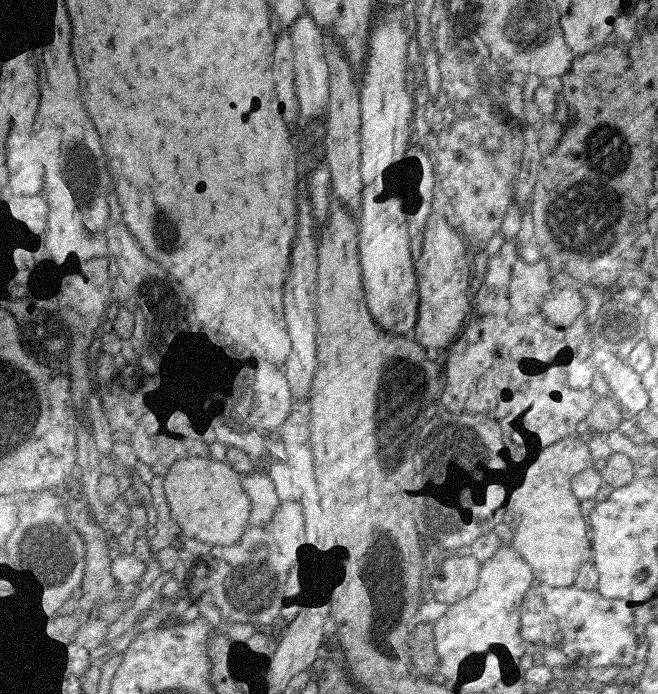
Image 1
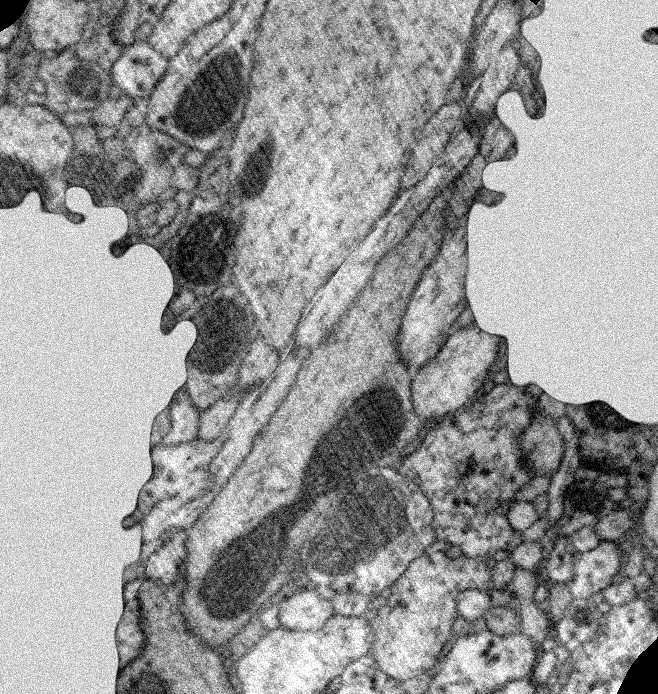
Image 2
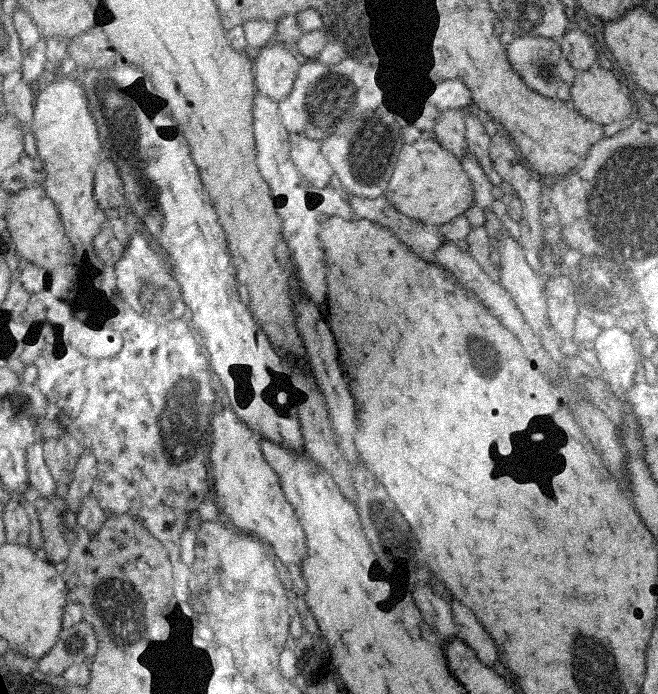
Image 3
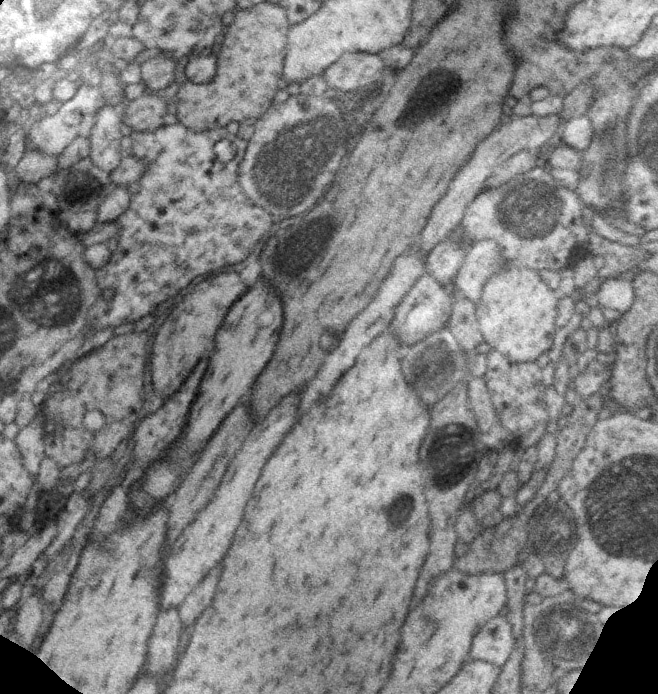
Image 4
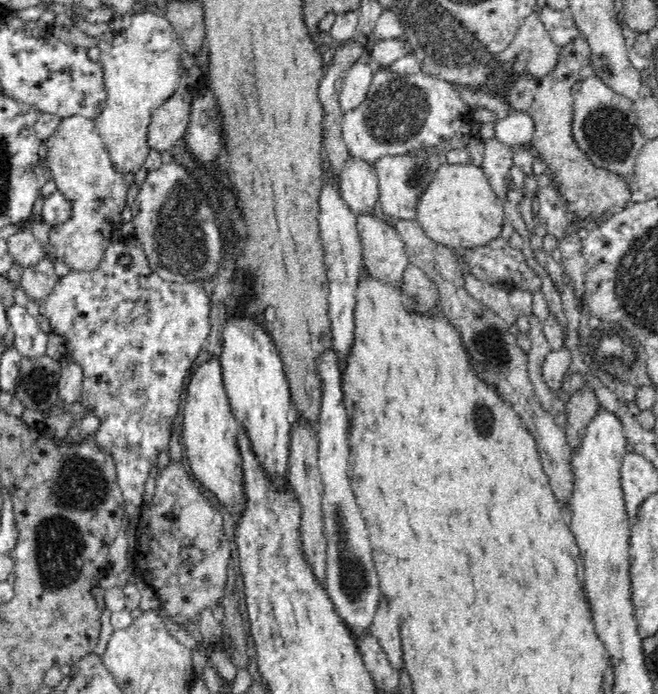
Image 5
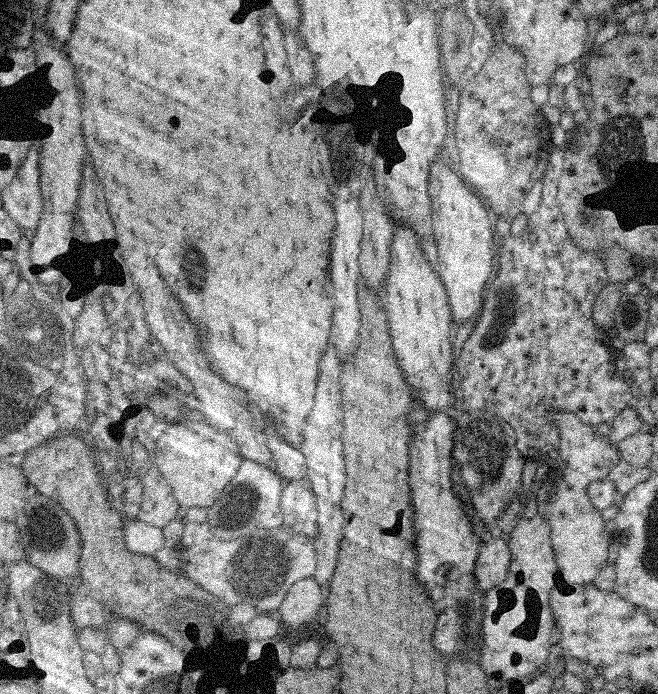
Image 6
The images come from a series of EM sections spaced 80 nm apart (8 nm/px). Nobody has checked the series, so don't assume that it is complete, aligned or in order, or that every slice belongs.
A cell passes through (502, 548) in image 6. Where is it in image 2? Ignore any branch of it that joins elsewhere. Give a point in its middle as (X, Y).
(307, 611)

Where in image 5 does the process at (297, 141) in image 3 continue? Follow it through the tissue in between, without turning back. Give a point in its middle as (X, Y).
(358, 190)

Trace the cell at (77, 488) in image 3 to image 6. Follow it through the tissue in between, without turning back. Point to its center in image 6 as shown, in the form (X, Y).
(604, 314)

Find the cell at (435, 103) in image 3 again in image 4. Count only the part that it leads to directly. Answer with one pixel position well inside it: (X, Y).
(617, 294)

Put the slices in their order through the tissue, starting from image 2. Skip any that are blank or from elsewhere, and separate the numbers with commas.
2, 1, 4, 5, 6, 3

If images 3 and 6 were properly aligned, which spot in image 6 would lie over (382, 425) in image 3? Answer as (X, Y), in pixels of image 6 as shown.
(315, 245)

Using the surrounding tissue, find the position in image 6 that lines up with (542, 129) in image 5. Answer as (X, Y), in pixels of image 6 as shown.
(113, 539)

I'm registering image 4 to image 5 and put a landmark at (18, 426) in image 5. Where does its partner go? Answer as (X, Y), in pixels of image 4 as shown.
(37, 213)

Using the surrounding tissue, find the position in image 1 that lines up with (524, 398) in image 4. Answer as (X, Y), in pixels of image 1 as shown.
(148, 430)

